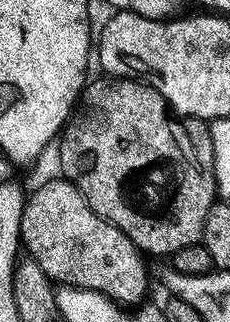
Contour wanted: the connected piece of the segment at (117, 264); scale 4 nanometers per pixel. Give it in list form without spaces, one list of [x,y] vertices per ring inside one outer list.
[[[51,179],[48,183],[41,184],[32,195],[30,192],[26,196],[19,238],[27,251],[26,254],[34,259],[37,265],[41,265],[41,269],[56,284],[96,291],[120,305],[139,305],[146,300],[143,298],[147,295],[148,260],[143,252],[133,245],[133,241],[129,241],[129,237],[125,237],[125,233],[121,233],[121,229],[114,227],[108,219],[102,219],[68,179]]]

